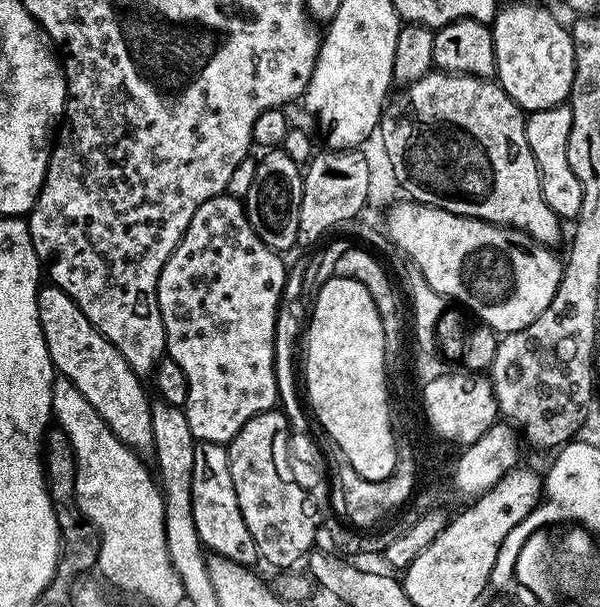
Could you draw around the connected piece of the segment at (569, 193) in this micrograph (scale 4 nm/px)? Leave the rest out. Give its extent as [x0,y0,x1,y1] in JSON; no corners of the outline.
[525,104,581,219]

